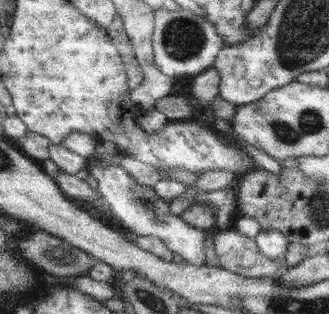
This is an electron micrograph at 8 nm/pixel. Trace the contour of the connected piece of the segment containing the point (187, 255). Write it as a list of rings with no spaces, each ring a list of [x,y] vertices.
[[[93,157],[89,159],[84,175],[94,184],[101,199],[106,203],[107,210],[121,230],[132,231],[136,236],[157,237],[172,253],[179,254],[184,262],[191,263],[196,267],[207,265],[203,251],[203,241],[208,237],[205,230],[194,229],[187,224],[187,221],[183,221],[180,215],[171,214],[169,201],[159,197],[153,187],[135,183],[129,177],[129,173],[120,165],[101,167],[101,160]]]

